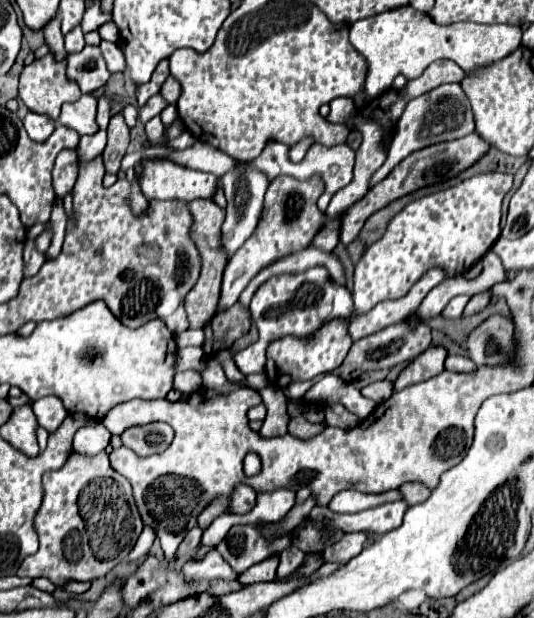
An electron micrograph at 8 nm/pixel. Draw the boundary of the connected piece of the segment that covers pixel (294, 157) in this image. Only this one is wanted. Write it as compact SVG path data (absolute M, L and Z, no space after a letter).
M303 139L303 141L299 141L297 145L293 145L293 147L291 147L291 153L289 153L291 161L293 161L293 163L301 161L301 159L305 157L305 151L307 151L307 147L309 147L311 143L313 143L313 139Z

